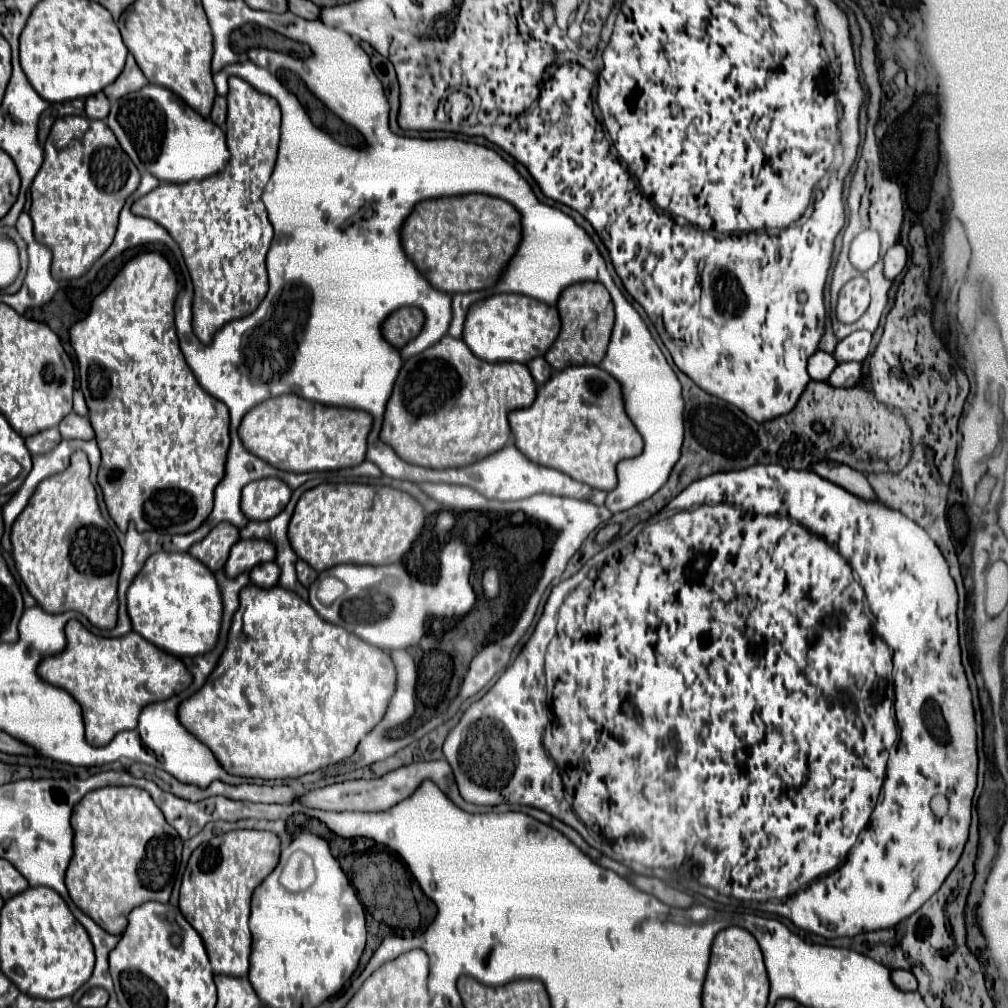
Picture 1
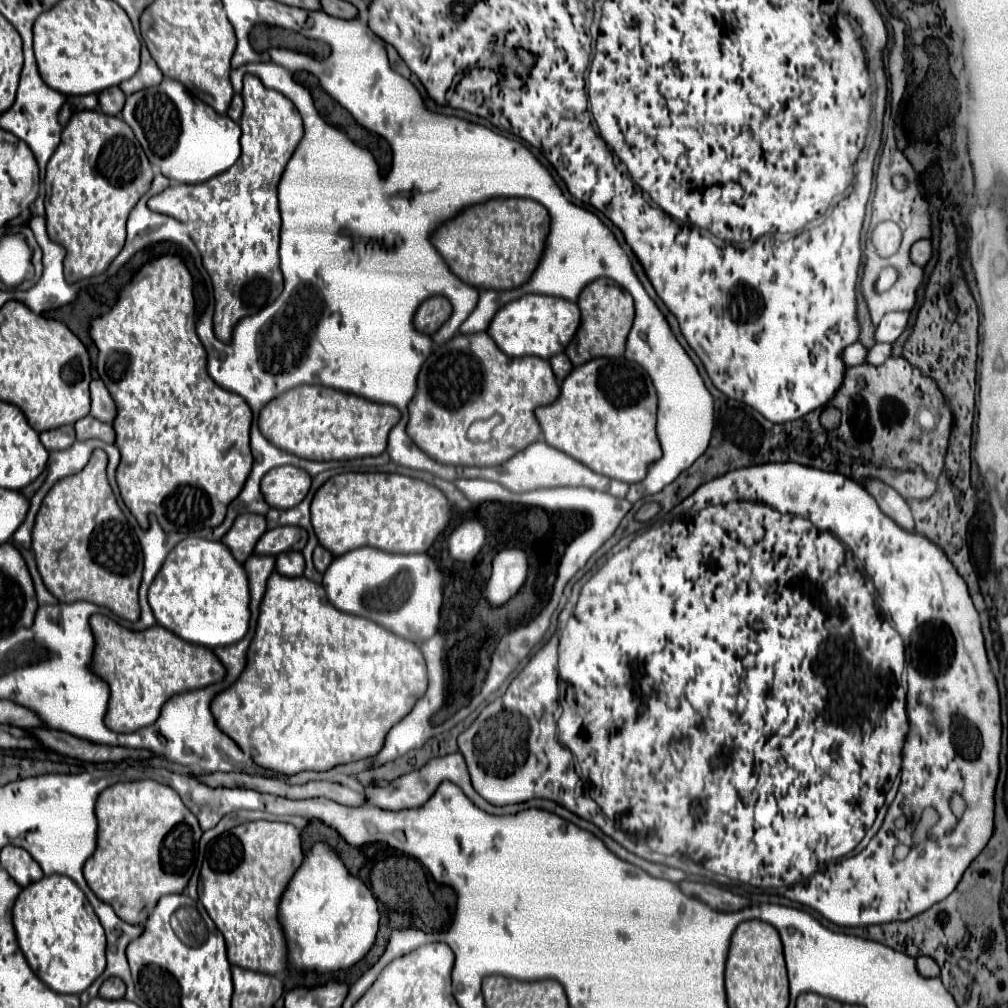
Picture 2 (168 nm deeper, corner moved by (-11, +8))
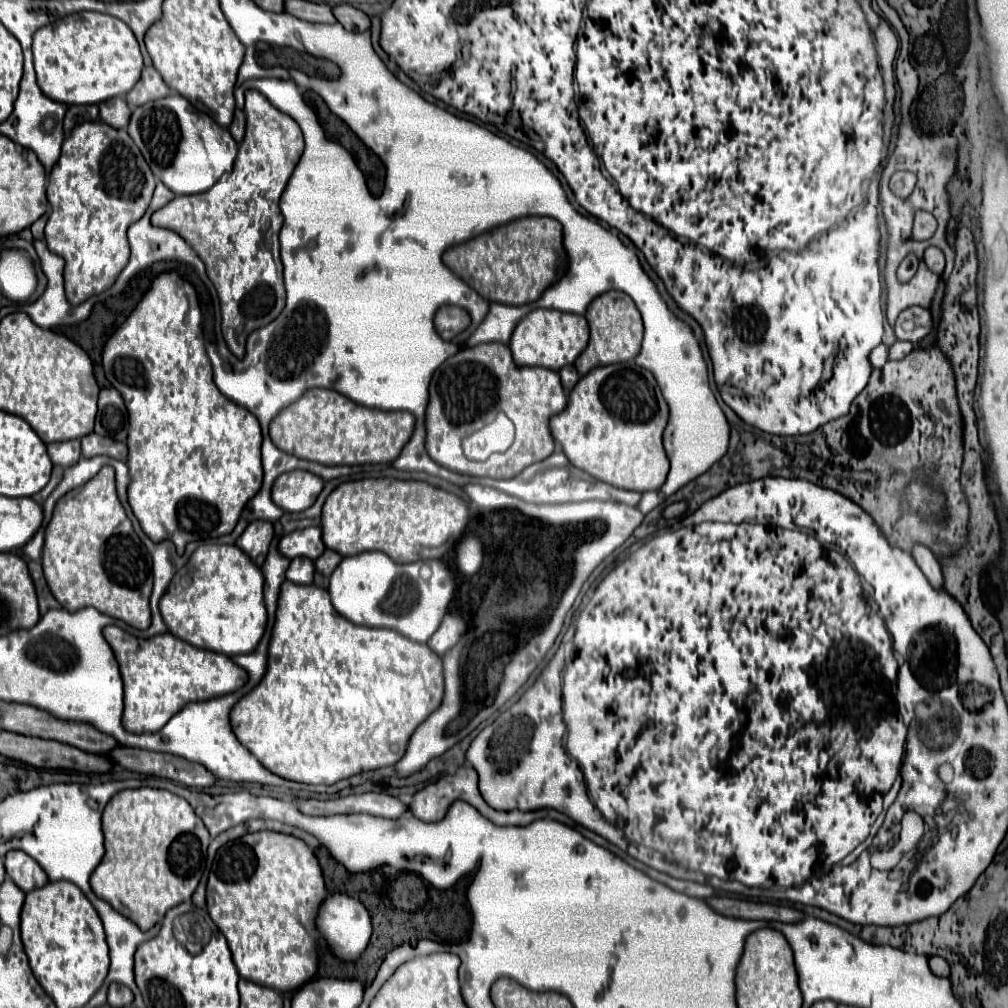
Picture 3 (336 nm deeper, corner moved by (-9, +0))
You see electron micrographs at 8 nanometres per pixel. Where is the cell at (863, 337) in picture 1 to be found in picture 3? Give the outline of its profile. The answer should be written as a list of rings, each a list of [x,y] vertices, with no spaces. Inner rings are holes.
[[[910,307],[902,311],[894,325],[896,337],[900,341],[912,341],[912,343],[922,341],[926,335],[932,333],[932,329],[934,329],[932,313],[930,309],[924,309],[924,307]]]

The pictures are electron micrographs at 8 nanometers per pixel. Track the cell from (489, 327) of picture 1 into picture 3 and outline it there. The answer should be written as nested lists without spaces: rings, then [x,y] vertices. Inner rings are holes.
[[[534,309],[514,329],[510,349],[518,365],[538,365],[552,371],[560,371],[562,367],[572,365],[576,361],[576,357],[586,349],[588,339],[590,329],[584,315],[580,317],[572,313],[560,313],[554,309]]]

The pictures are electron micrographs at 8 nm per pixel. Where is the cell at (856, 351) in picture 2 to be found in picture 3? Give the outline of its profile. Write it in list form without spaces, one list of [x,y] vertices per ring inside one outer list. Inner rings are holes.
[[[878,345],[872,353],[870,353],[870,363],[874,367],[884,367],[884,363],[888,361],[888,345]]]

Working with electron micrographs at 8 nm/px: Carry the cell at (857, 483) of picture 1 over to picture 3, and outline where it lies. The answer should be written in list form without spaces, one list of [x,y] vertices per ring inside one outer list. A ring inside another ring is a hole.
[[[916,545],[914,551],[912,551],[912,557],[914,557],[916,565],[922,569],[922,573],[928,577],[930,585],[934,585],[936,589],[944,589],[942,567],[940,567],[938,559],[932,555],[932,551],[926,549],[924,545]]]

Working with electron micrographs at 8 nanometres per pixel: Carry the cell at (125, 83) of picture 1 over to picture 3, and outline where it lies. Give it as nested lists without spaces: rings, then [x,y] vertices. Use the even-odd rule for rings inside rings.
[[[144,67],[140,81],[126,95],[126,101],[134,109],[134,107],[140,107],[142,103],[150,103],[150,101],[162,99],[166,95],[170,95],[170,87],[164,83],[164,79],[160,77],[160,73],[154,67]]]

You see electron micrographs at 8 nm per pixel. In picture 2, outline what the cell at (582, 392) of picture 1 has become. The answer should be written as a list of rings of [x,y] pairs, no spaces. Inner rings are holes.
[[[624,357],[616,359],[592,359],[580,367],[574,367],[572,373],[562,381],[560,395],[554,403],[538,407],[534,411],[544,441],[558,449],[564,451],[566,455],[574,457],[576,461],[584,463],[592,471],[606,475],[616,481],[624,483],[638,483],[646,477],[646,467],[648,463],[660,459],[662,449],[656,437],[656,391],[646,375],[646,371],[634,363],[626,361]]]

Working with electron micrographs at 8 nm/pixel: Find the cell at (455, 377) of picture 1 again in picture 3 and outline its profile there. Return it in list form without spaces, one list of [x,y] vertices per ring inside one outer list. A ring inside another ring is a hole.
[[[482,343],[466,347],[452,355],[432,377],[430,403],[426,411],[426,449],[430,457],[450,471],[512,479],[522,469],[554,453],[556,443],[552,439],[548,421],[566,409],[566,393],[560,383],[560,375],[544,367],[522,367],[512,359],[512,351],[506,343]],[[498,411],[504,411],[516,425],[516,441],[504,455],[492,455],[486,461],[470,461],[462,451],[462,439],[472,435],[490,423]]]

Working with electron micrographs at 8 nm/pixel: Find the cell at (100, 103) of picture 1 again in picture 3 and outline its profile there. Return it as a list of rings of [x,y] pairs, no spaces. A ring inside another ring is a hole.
[[[114,97],[114,99],[108,99],[106,103],[100,103],[100,119],[114,129],[128,127],[130,115],[132,111],[124,97]]]

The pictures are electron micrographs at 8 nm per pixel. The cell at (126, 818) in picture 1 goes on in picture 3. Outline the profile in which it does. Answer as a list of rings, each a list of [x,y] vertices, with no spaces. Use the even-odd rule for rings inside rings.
[[[124,789],[106,805],[102,829],[106,855],[92,873],[90,885],[118,913],[148,931],[164,919],[168,909],[192,897],[204,873],[210,833],[186,799],[166,789]]]

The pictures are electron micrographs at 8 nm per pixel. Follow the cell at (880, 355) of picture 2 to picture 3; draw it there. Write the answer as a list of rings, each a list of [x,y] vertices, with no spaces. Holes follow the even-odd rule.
[[[896,341],[896,343],[890,347],[890,359],[904,359],[912,349],[914,349],[914,343]]]

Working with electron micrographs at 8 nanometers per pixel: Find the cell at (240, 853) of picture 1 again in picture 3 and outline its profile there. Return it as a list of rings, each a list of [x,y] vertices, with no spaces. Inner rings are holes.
[[[274,831],[248,833],[226,843],[208,877],[208,913],[228,939],[240,977],[276,991],[300,989],[318,971],[318,927],[316,915],[326,899],[326,885],[314,851],[298,837]]]

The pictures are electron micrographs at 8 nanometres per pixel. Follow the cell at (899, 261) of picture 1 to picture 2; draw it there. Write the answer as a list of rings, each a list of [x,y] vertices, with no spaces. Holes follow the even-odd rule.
[[[920,239],[920,241],[916,241],[916,243],[912,245],[912,249],[910,249],[910,259],[912,259],[912,263],[924,267],[930,257],[932,257],[932,245],[930,245],[928,239]]]

